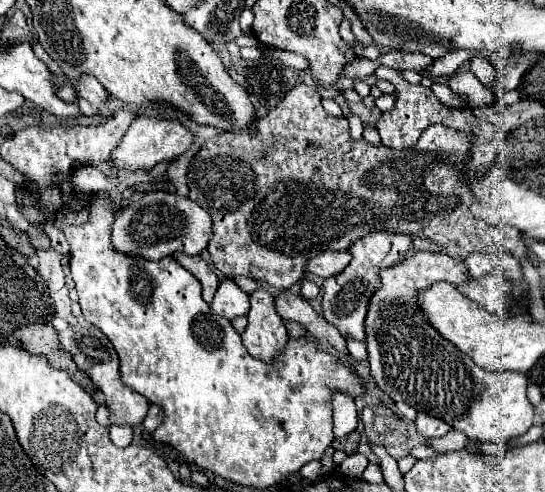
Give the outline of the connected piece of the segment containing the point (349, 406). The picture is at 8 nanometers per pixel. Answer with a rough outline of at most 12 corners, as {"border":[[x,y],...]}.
{"border":[[335,392],[333,430],[343,438],[357,428],[353,398]]}

